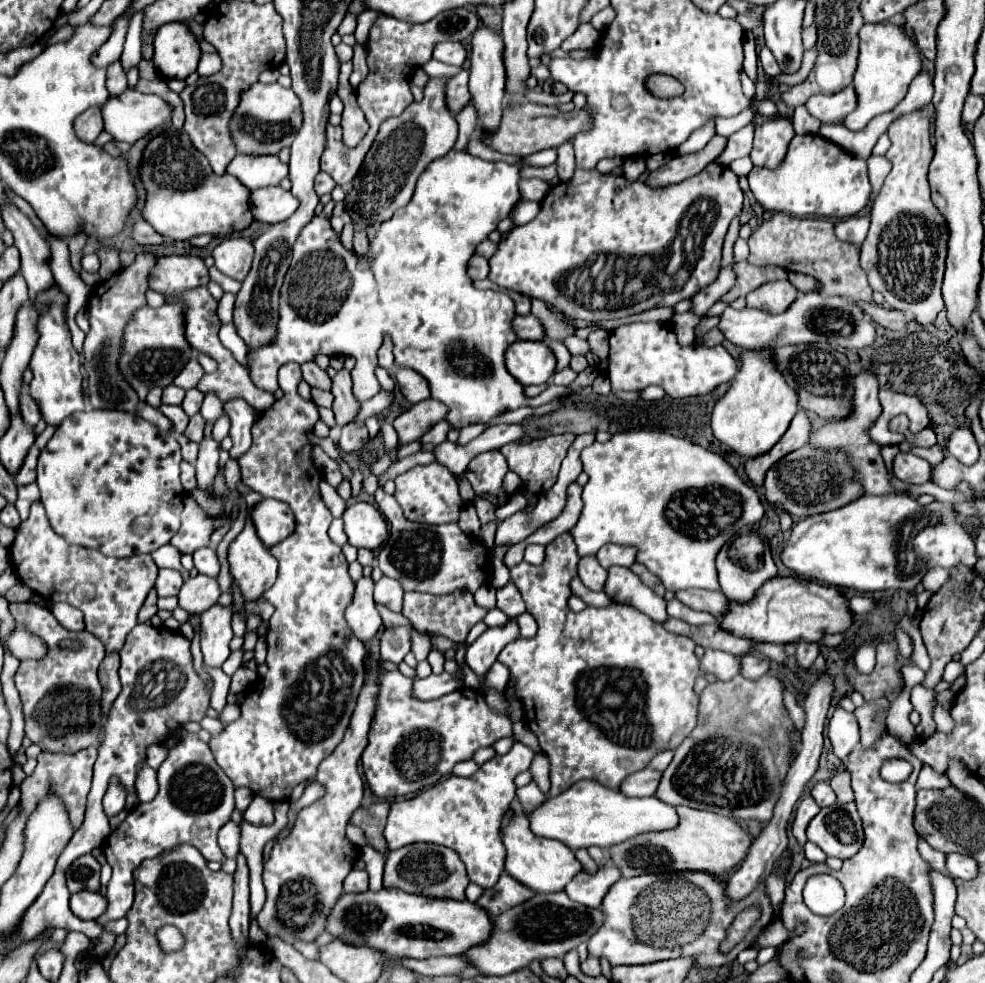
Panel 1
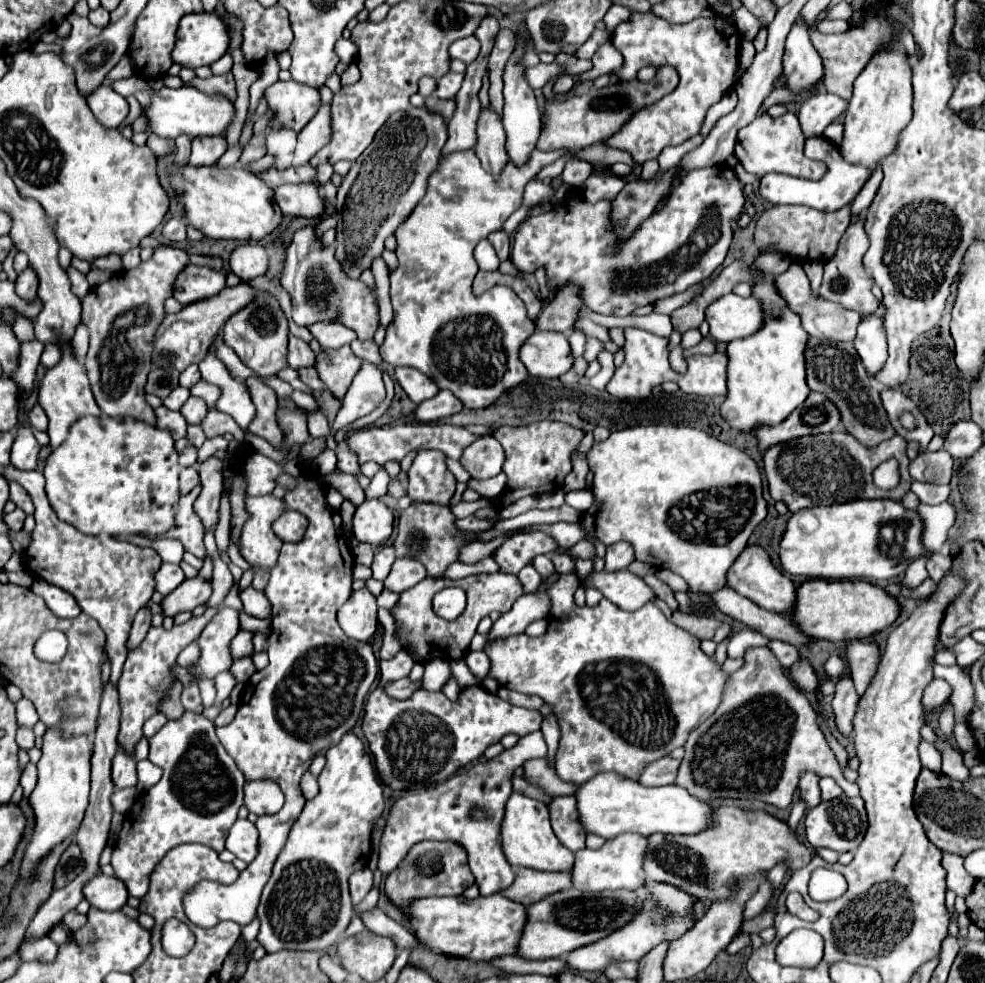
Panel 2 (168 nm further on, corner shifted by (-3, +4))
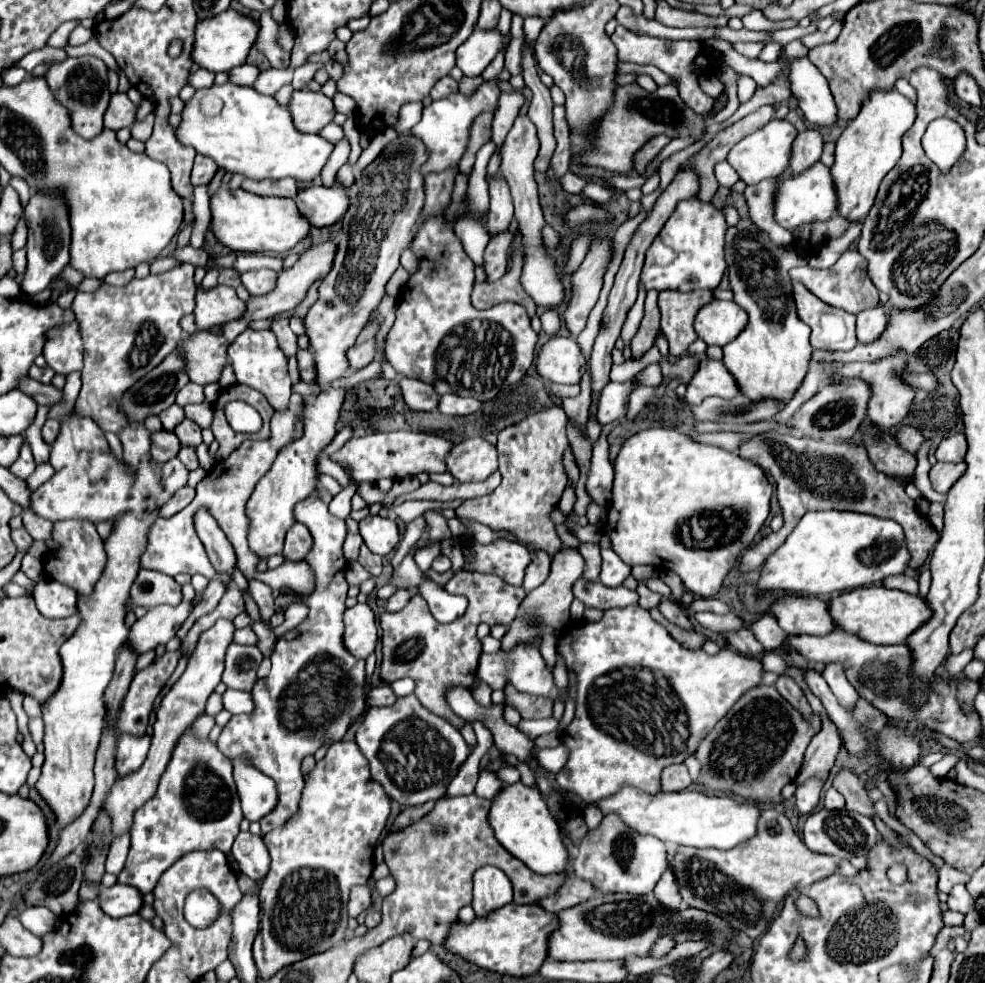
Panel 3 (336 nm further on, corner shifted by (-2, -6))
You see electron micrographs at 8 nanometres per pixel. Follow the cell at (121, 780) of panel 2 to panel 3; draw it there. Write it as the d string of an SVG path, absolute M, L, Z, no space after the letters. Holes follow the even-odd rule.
M121 734L121 740L117 742L117 752L115 752L115 770L117 776L127 776L137 772L145 758L147 758L147 750L149 750L149 736L129 736L129 734Z

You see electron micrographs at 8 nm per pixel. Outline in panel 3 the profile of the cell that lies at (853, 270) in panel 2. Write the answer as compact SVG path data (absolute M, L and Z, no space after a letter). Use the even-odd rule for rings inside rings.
M849 248L841 254L841 258L827 270L813 270L809 266L797 266L789 270L789 276L801 284L805 284L815 296L819 296L825 304L841 308L851 314L859 314L861 310L869 310L879 304L879 292L873 286L867 274L867 262L855 248Z

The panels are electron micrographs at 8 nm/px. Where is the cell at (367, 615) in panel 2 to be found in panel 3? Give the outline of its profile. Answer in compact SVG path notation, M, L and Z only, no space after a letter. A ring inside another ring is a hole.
M355 604L353 608L345 610L343 616L345 624L345 648L355 658L367 658L377 644L377 622L375 614L369 604Z

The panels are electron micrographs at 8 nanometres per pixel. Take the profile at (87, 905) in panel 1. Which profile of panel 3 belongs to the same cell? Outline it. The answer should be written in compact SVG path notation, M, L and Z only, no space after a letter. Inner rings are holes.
M115 884L111 888L101 888L97 902L101 906L101 910L105 914L109 914L111 918L123 918L123 916L131 916L137 914L143 900L141 894L133 888L133 886L125 886L125 884Z

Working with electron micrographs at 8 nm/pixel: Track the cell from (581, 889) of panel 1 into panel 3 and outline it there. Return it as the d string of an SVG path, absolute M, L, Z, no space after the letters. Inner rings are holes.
M615 814L605 816L597 830L589 834L579 844L573 858L573 872L577 878L583 878L593 884L599 892L627 892L627 894L649 894L667 866L667 848L661 840L653 836L641 836L629 830Z

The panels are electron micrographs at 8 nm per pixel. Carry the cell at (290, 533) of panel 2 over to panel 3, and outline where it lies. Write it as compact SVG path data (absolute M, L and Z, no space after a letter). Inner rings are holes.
M295 522L289 528L289 534L285 538L285 550L283 556L289 560L303 560L307 556L307 552L311 550L313 540L311 540L311 532L307 530L305 524Z

